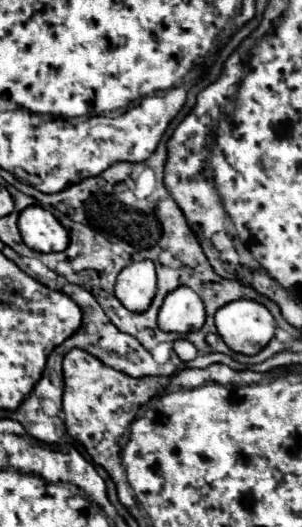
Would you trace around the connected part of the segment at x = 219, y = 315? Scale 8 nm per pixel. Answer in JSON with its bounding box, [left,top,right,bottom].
[215,299,275,355]

